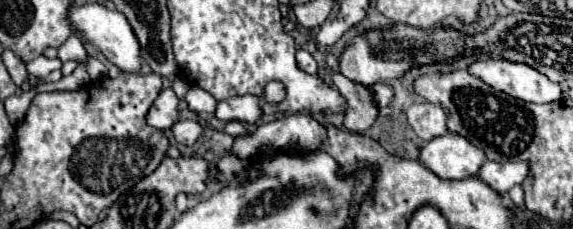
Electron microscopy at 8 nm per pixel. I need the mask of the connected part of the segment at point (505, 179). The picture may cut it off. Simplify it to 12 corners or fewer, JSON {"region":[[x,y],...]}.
{"region":[[529,160],[485,162],[479,178],[507,194],[523,184]]}

